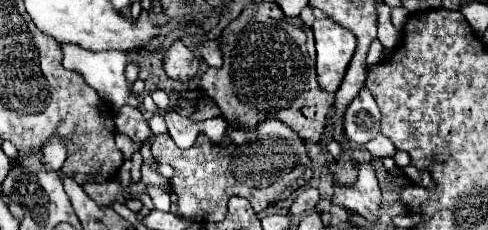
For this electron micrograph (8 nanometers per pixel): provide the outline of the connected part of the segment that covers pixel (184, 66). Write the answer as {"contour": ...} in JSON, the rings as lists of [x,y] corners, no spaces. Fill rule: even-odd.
{"contour":[[[176,39],[166,49],[162,63],[164,63],[166,75],[172,77],[172,79],[188,81],[190,77],[194,77],[198,73],[198,59],[194,57],[194,53],[180,39]]]}

